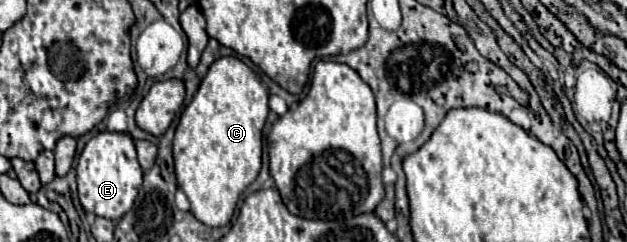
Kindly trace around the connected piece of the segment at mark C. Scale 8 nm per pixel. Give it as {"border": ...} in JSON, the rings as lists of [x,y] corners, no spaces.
{"border":[[[225,56],[209,66],[197,94],[181,114],[173,138],[177,184],[187,194],[193,216],[207,226],[229,224],[239,196],[261,170],[267,98],[253,70],[239,58]]]}

